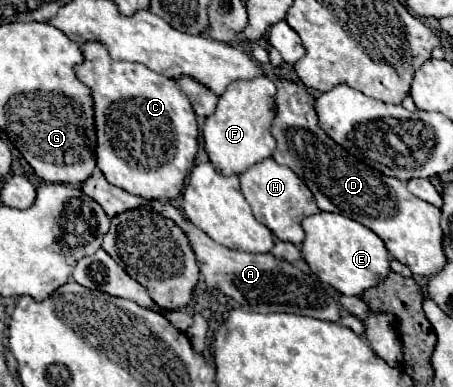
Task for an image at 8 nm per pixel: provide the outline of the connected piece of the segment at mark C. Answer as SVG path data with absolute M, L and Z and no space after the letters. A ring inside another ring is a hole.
M84 42L82 46L84 62L74 68L76 78L90 88L90 96L94 100L94 126L96 126L96 164L104 178L144 200L174 200L188 172L190 162L198 152L198 122L196 114L172 78L164 78L164 74L148 70L138 62L116 62L110 58L108 50L100 42ZM150 162L164 162L158 168L150 168Z

